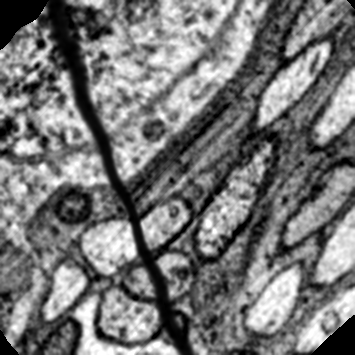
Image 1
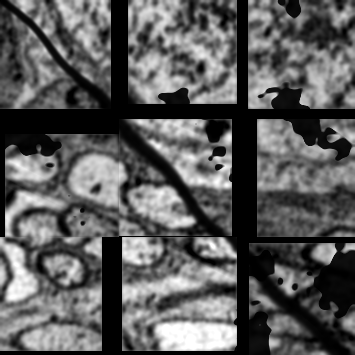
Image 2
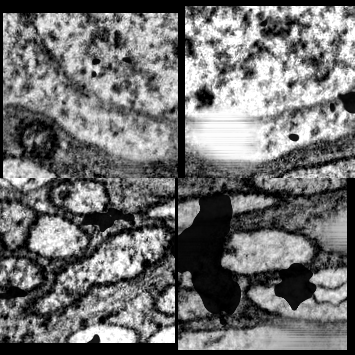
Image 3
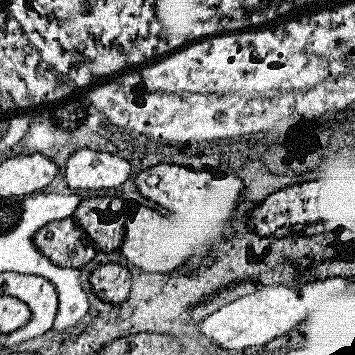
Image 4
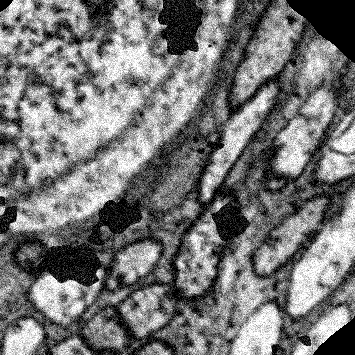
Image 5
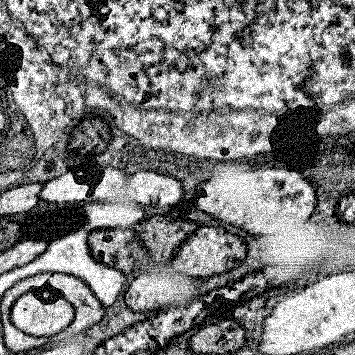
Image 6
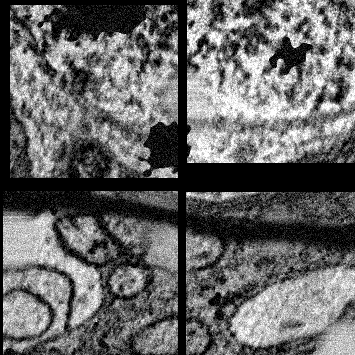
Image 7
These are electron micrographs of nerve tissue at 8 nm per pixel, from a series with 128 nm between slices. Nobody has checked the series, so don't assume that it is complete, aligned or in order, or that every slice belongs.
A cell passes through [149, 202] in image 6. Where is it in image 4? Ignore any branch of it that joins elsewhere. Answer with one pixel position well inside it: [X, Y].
[87, 169]

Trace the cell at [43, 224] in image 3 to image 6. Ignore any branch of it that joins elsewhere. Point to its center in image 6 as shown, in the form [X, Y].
[209, 252]

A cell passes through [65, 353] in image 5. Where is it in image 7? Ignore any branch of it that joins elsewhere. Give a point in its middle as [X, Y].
[85, 238]

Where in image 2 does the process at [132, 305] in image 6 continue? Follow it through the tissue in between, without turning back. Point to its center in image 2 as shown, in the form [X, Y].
[64, 269]

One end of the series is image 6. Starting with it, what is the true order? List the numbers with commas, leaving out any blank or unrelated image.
6, 7, 4, 2, 1, 5, 3

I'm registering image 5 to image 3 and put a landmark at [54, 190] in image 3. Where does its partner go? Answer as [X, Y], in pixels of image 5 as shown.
[97, 292]

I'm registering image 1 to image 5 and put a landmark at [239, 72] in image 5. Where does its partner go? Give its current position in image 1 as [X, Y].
[270, 57]

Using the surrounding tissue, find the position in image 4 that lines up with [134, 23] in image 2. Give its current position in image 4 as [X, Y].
[97, 45]

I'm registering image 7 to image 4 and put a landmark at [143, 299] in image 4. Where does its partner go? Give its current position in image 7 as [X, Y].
[148, 292]

